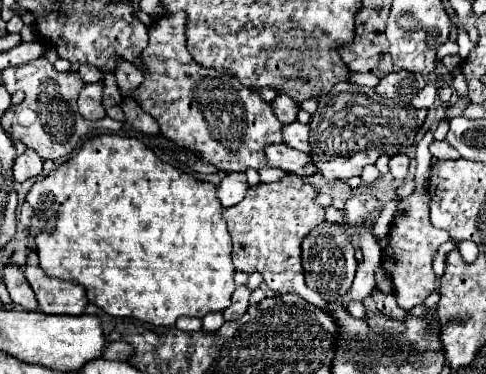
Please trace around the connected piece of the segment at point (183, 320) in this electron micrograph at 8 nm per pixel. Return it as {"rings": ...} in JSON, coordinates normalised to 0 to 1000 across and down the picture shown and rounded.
{"rings":[[[368,848],[364,864],[360,864],[364,880],[377,880],[377,885],[409,885],[414,880],[414,853],[401,853],[401,848]]]}

